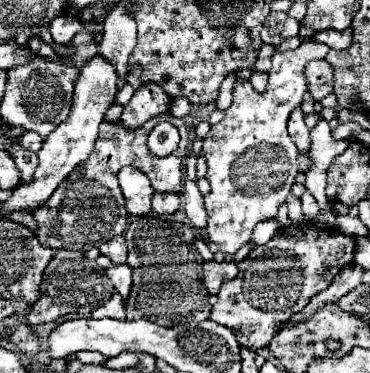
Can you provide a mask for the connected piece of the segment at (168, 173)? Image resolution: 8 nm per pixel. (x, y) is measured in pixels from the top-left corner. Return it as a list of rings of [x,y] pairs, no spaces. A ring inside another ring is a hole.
[[[169,113],[149,119],[143,127],[137,127],[135,131],[123,127],[123,123],[119,123],[119,121],[115,121],[115,123],[103,121],[101,123],[99,139],[97,139],[97,145],[95,145],[95,151],[91,153],[91,157],[85,163],[81,163],[77,169],[73,169],[71,175],[67,179],[63,179],[61,185],[53,191],[53,195],[47,199],[47,203],[43,207],[37,207],[37,211],[33,213],[39,223],[37,239],[41,241],[41,245],[51,247],[51,249],[87,251],[87,249],[99,247],[99,245],[107,243],[109,239],[125,232],[128,227],[128,213],[125,203],[123,203],[121,189],[117,185],[117,173],[123,165],[133,165],[133,167],[141,169],[149,177],[151,187],[159,193],[165,193],[165,191],[181,193],[183,161],[189,153],[189,137],[185,131],[185,137],[181,137],[179,147],[167,157],[151,155],[145,145],[147,133],[161,121],[169,121],[177,129],[185,131],[183,129],[185,121],[175,119]]]

